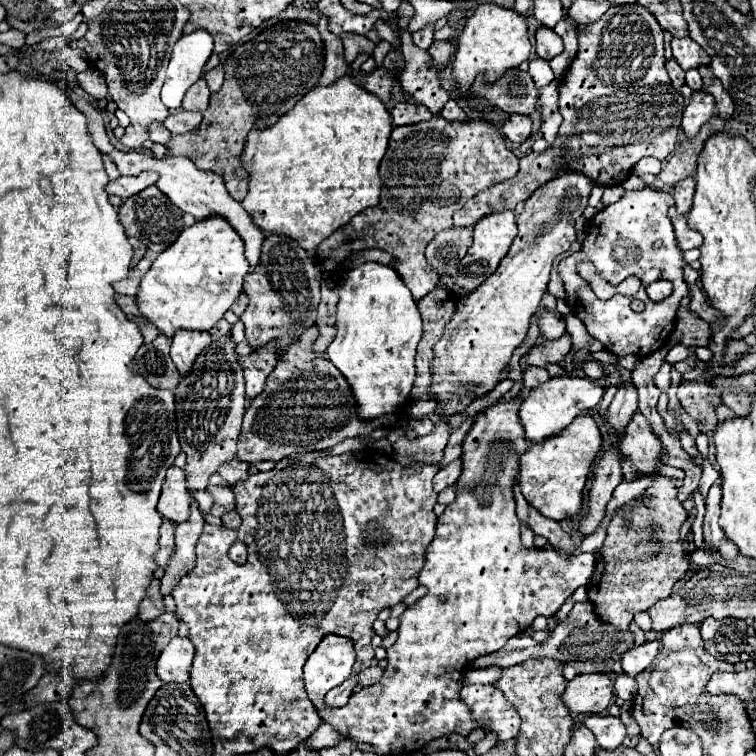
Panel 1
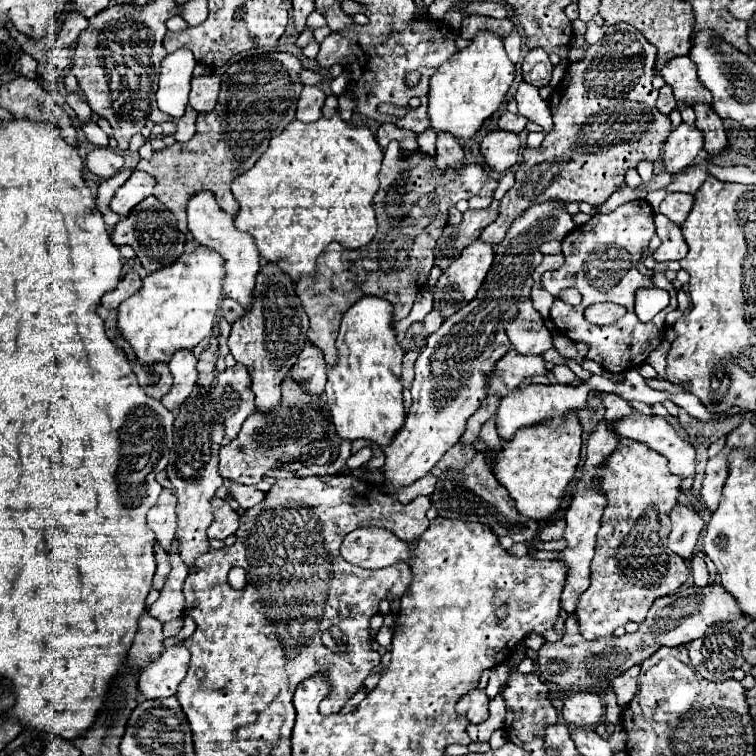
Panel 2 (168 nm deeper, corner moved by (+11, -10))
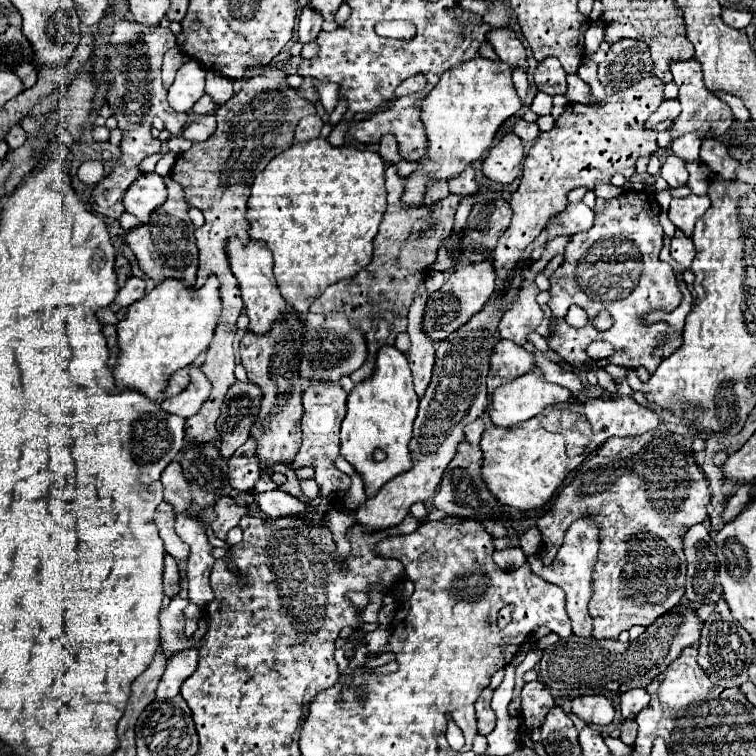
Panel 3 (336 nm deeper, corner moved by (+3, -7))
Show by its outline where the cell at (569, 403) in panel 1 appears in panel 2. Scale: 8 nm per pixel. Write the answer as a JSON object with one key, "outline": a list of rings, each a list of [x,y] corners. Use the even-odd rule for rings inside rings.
{"outline":[[[529,384],[523,390],[513,390],[509,392],[495,414],[495,424],[497,432],[503,440],[511,440],[513,434],[525,426],[535,426],[541,424],[543,420],[549,418],[561,418],[569,412],[581,410],[587,406],[587,394],[591,392],[589,384],[579,384],[579,386],[561,386],[561,384]]]}

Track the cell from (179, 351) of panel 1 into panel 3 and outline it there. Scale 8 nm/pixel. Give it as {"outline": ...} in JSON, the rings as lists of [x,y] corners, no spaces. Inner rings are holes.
{"outline":[[[193,365],[189,367],[189,371],[191,371],[191,383],[189,383],[189,387],[183,393],[179,393],[175,397],[169,397],[167,401],[161,403],[161,407],[165,407],[167,413],[179,415],[183,419],[193,417],[201,409],[201,405],[205,403],[205,399],[209,399],[209,395],[211,395],[211,383],[203,375],[203,371],[197,369],[197,367],[193,367]]]}

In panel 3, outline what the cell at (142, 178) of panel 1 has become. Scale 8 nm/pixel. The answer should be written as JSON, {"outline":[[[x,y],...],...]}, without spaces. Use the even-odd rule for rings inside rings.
{"outline":[[[143,173],[129,189],[123,199],[125,209],[135,215],[141,223],[149,223],[151,213],[165,203],[167,189],[163,177],[157,173]]]}

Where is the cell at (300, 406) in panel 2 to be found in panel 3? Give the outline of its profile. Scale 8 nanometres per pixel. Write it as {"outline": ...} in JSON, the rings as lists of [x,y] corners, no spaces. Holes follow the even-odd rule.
{"outline":[[[247,439],[229,459],[229,485],[237,491],[249,491],[259,481],[259,459],[255,449],[257,443]]]}

